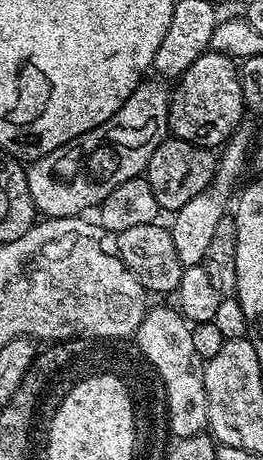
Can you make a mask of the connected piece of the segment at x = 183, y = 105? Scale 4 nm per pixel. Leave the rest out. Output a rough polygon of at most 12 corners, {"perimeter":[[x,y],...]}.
{"perimeter":[[203,53],[180,74],[171,136],[220,147],[245,120],[240,70]]}

